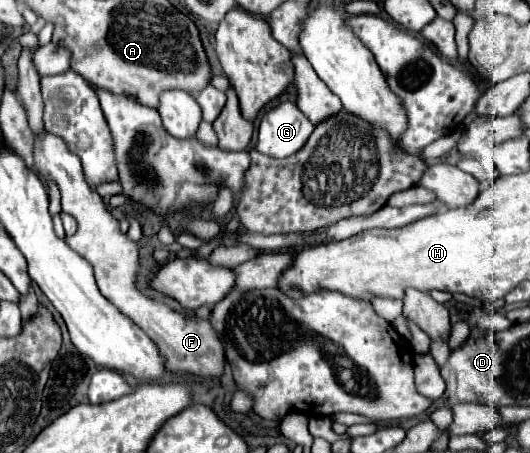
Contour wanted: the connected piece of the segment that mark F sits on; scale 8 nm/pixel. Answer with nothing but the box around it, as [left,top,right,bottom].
[35,134,225,378]

